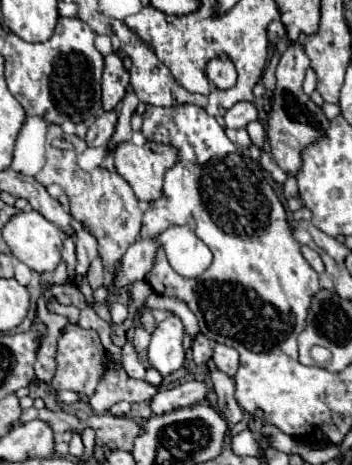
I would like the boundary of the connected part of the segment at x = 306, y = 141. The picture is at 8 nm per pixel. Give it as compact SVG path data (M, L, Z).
M291 45L291 49L285 49L281 53L275 77L277 85L271 97L271 109L267 113L267 139L271 145L271 159L287 173L297 175L303 165L303 149L317 143L331 127L331 121L323 113L321 107L317 107L309 95L303 91L303 79L305 71L309 69L309 61L305 55L305 49L301 45Z

